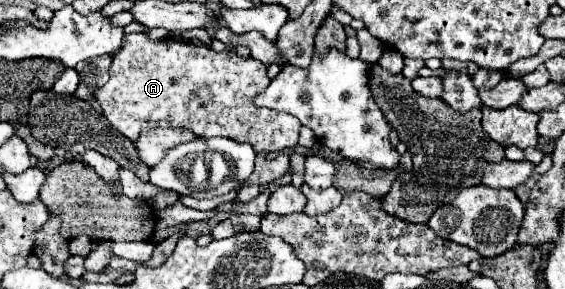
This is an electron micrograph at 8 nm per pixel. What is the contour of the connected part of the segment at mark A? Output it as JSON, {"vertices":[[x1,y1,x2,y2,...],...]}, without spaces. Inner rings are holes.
{"vertices":[[126,34,122,48,112,58,110,80,96,92,96,100,112,128,132,142,144,130,186,126,202,138,226,136,250,142,260,154,296,146,302,126,290,114,258,108,252,102,268,84,266,64,254,58,240,58,236,52,214,52,208,46,182,40,153,41,146,34]]}

